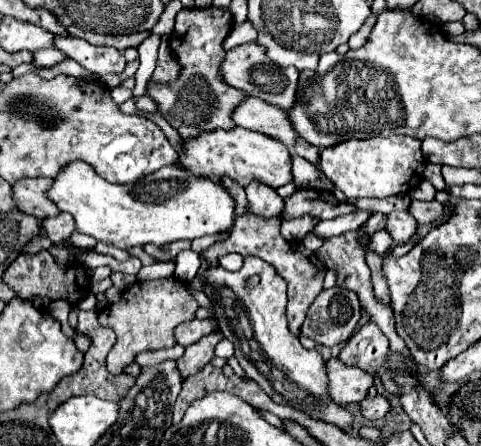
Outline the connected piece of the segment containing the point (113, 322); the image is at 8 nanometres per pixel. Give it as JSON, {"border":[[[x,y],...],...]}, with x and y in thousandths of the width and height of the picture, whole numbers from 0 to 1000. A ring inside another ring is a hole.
{"border":[[[331,623],[281,632],[268,641],[243,682],[227,682],[206,700],[210,731],[239,740],[243,767],[222,798],[222,830],[231,839],[252,839],[268,816],[281,812],[281,798],[301,785],[351,780],[364,771],[360,740],[368,726],[397,717],[414,682],[393,659],[372,623]],[[356,677],[356,682],[351,682]]]}

